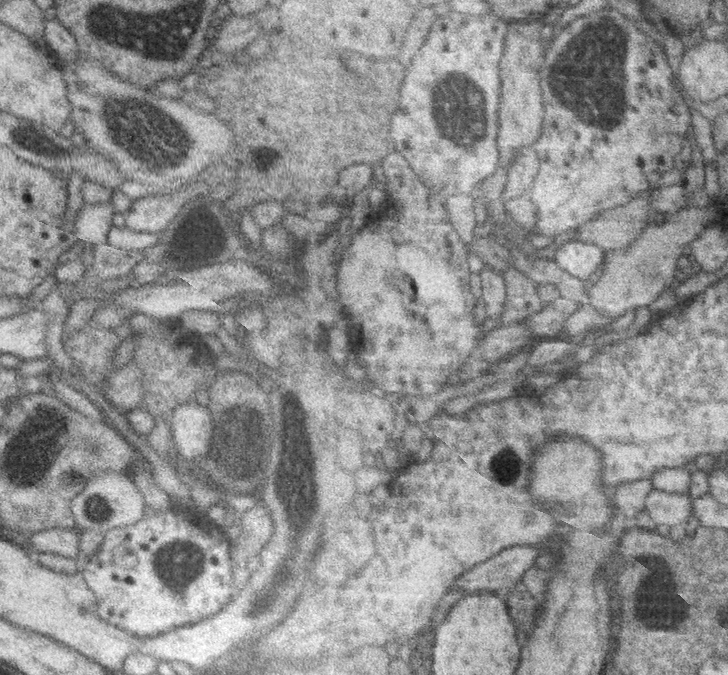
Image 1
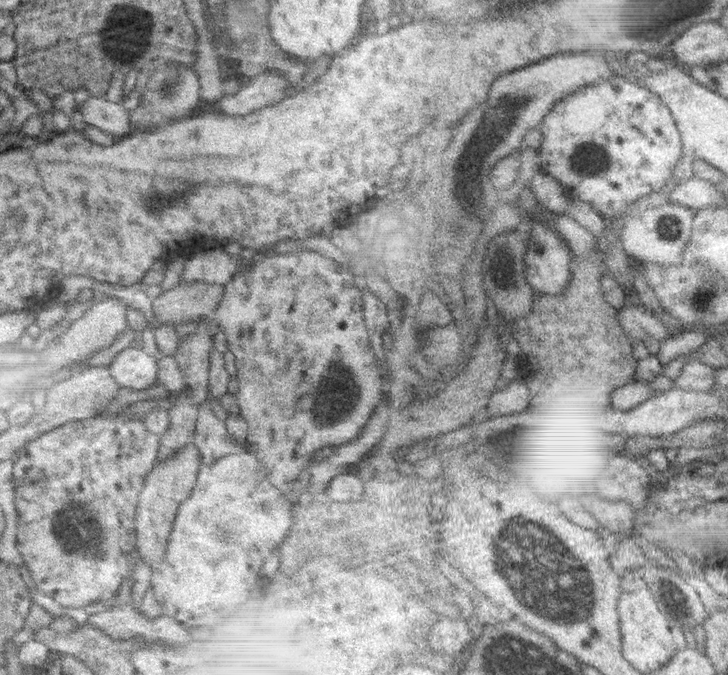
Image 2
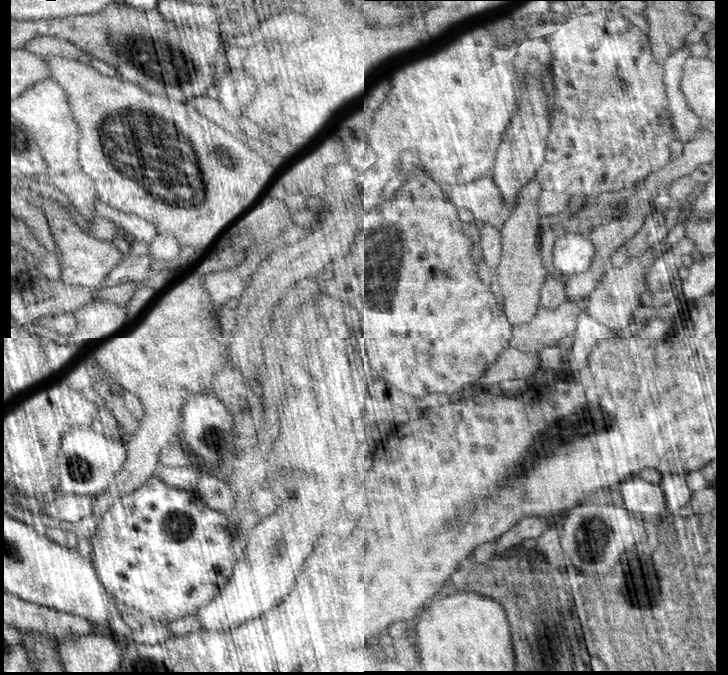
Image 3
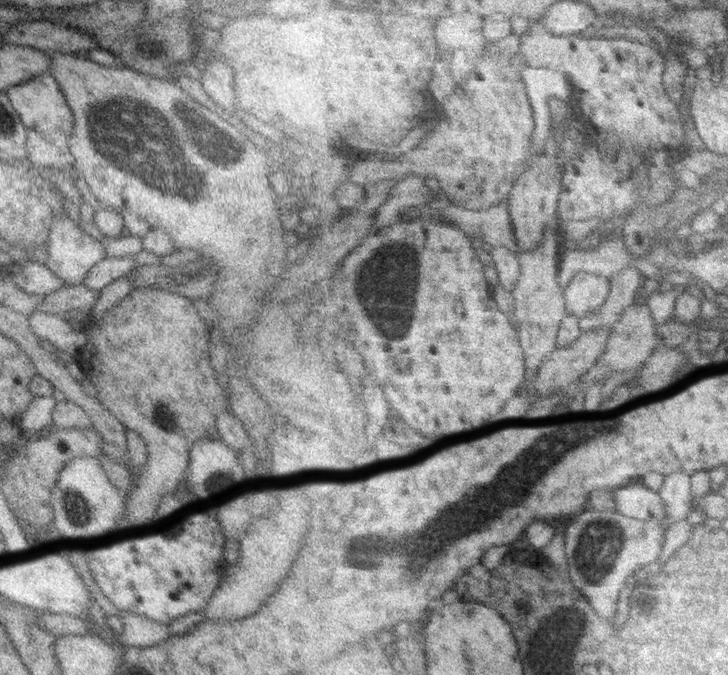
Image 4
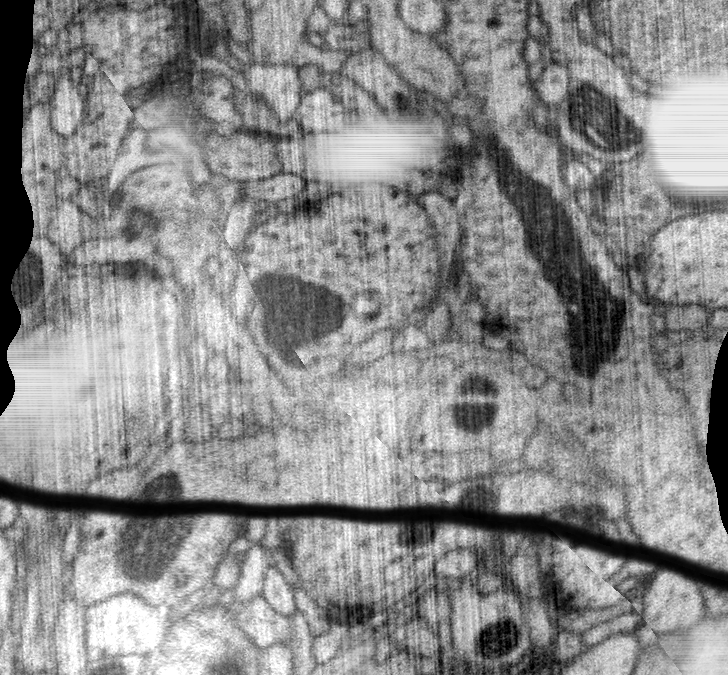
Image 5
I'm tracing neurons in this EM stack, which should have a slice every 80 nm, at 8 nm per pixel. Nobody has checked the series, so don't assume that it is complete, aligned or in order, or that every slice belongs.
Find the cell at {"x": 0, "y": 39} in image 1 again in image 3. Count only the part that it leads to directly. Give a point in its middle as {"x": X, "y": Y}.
{"x": 44, "y": 109}

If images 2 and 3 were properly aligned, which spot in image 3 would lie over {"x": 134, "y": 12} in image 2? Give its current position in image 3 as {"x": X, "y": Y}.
{"x": 639, "y": 604}

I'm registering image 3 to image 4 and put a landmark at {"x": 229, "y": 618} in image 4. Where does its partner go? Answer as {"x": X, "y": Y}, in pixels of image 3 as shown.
{"x": 241, "y": 616}

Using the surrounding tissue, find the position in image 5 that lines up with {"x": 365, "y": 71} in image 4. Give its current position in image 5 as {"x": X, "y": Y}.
{"x": 99, "y": 334}

